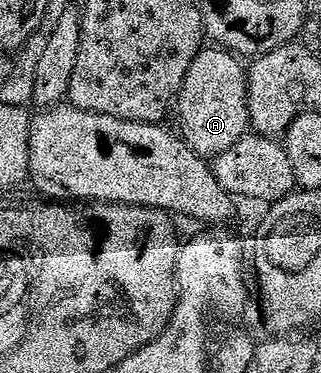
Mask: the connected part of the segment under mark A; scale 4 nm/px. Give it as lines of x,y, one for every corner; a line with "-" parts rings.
210,46
199,52
184,78
182,92
176,101
176,116
178,112
178,120
182,123
180,135
188,147
203,158
217,158
225,151
231,150
251,131
248,72
244,64
242,68
241,63
243,64
243,61
235,53
225,51
218,46

